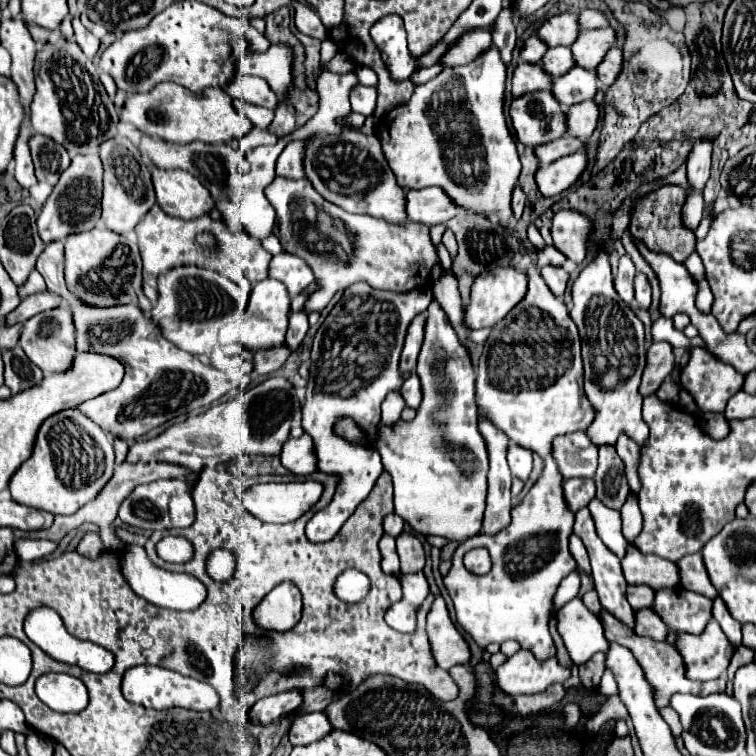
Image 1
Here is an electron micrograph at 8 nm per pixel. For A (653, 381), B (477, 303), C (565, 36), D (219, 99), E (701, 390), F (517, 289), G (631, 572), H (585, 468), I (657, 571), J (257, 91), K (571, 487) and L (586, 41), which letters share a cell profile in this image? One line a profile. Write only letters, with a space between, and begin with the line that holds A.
A
B F
C
D
E
G I
H
J
K
L

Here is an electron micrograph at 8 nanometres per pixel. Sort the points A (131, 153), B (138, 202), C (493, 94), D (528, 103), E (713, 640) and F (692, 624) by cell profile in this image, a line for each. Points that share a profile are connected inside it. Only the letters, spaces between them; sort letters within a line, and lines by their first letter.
A B
C
D
E
F

